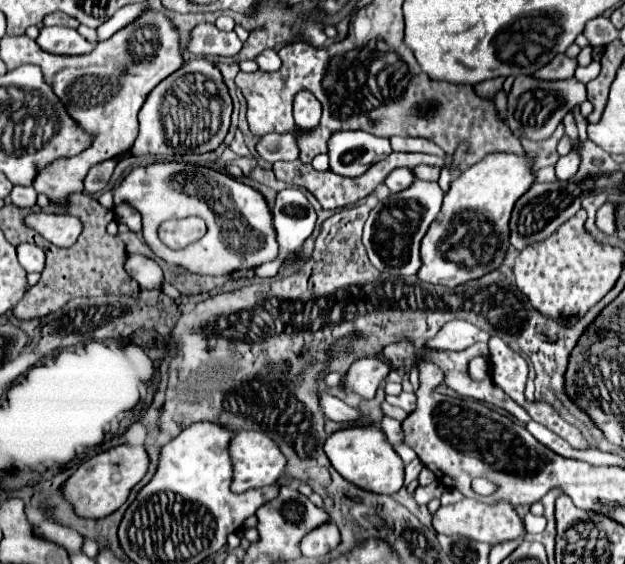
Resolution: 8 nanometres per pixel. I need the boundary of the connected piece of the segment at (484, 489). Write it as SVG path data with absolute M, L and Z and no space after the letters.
M475 478L472 481L472 489L481 496L493 494L497 486L485 478Z

